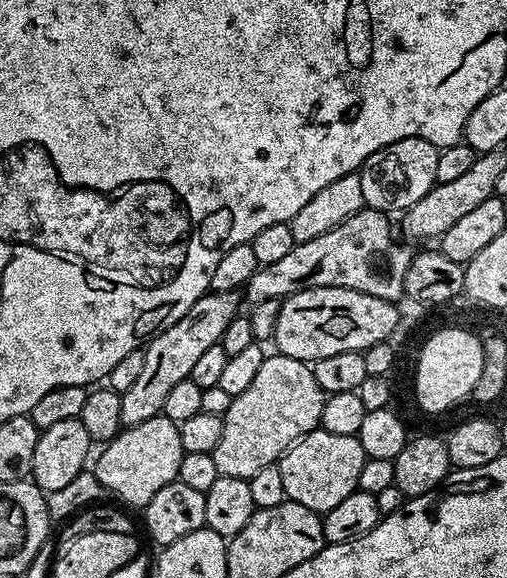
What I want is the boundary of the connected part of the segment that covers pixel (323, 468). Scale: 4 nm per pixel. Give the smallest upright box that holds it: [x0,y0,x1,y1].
[279,429,366,513]

